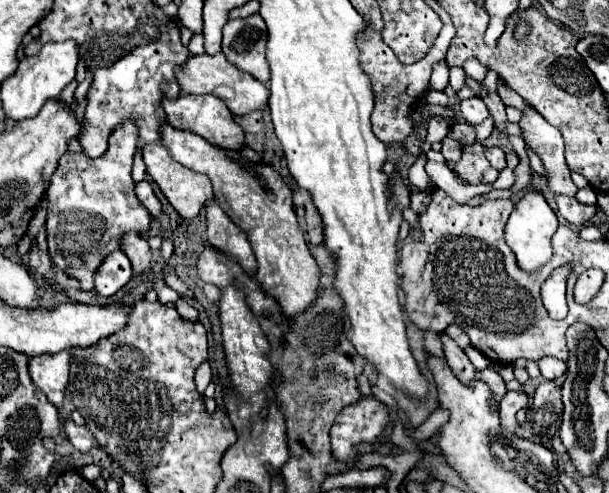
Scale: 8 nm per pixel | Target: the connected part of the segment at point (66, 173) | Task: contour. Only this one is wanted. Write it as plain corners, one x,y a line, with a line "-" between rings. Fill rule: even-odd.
130,118
112,132
104,156
90,158
86,154
64,154
50,180
50,188
46,190
50,262
54,270
78,280
80,290
94,290
96,270
110,252
120,250
124,234
148,232
152,216
136,198
131,177
137,144
138,126

